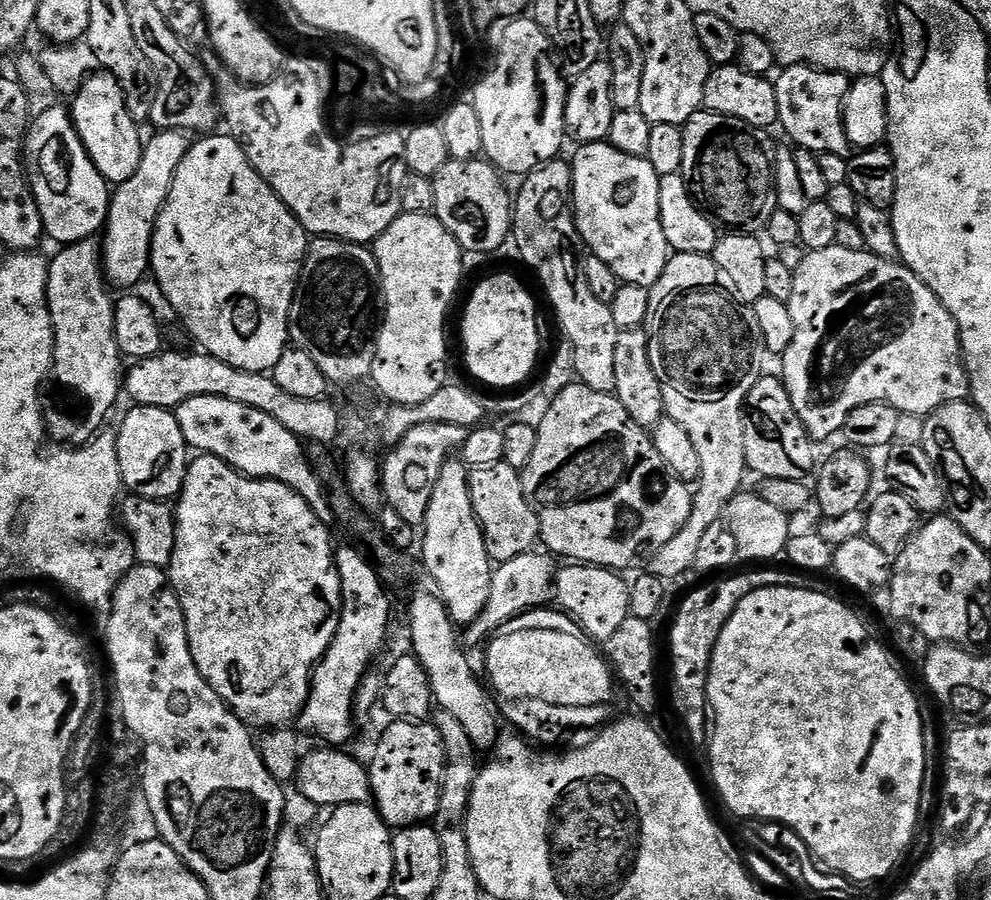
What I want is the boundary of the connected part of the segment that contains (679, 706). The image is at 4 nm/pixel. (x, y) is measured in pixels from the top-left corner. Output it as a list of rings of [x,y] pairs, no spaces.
[[[740,572],[729,580],[696,588],[680,604],[676,617],[672,620],[672,633],[668,636],[668,652],[672,655],[672,708],[680,715],[688,736],[694,743],[703,745],[710,736],[710,709],[708,707],[708,662],[712,647],[721,630],[726,626],[732,611],[750,594],[759,588],[795,588],[797,585],[806,590],[825,591],[823,579],[812,574],[801,575],[792,572]]]

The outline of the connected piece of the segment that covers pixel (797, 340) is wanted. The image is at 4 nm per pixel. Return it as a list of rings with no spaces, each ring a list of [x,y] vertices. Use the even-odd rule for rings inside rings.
[[[840,243],[831,244],[826,250],[808,252],[802,266],[794,270],[794,290],[790,294],[787,305],[790,318],[794,318],[794,338],[782,357],[782,363],[784,363],[782,379],[790,394],[790,402],[798,418],[804,423],[804,429],[817,441],[824,440],[827,436],[834,435],[835,432],[837,435],[843,429],[849,414],[858,410],[858,406],[866,406],[870,402],[884,402],[894,406],[905,417],[927,418],[944,404],[969,399],[968,369],[964,367],[964,347],[960,344],[958,322],[950,314],[950,310],[946,310],[946,306],[937,298],[934,290],[930,290],[930,286],[926,286],[926,282],[922,282],[922,278],[913,274],[899,259],[877,256],[876,253],[864,248],[844,248]]]

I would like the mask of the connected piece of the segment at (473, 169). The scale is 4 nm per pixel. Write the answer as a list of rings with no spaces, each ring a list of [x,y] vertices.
[[[473,158],[470,160],[449,159],[442,170],[438,170],[432,181],[434,186],[434,214],[454,234],[465,253],[496,252],[504,243],[509,243],[512,235],[512,218],[514,215],[514,196],[504,185],[505,177],[496,165],[491,164],[486,158]]]

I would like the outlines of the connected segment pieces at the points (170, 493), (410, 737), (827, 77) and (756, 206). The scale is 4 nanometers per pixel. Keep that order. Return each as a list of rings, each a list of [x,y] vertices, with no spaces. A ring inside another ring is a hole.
[[[141,404],[129,409],[120,429],[114,432],[123,487],[145,500],[175,501],[184,488],[190,463],[190,449],[182,434],[182,426],[178,426],[175,411]]]
[[[393,719],[377,741],[374,762],[368,768],[374,807],[393,829],[431,821],[438,810],[444,777],[444,743],[435,723]]]
[[[789,64],[780,77],[775,77],[778,94],[778,124],[793,140],[796,148],[808,148],[823,154],[837,148],[844,152],[850,148],[844,131],[844,108],[850,80],[843,72],[825,72],[811,64]]]
[[[701,110],[695,112],[691,118],[682,125],[684,130],[684,167],[682,169],[682,175],[685,180],[688,181],[688,187],[696,201],[717,225],[723,226],[728,230],[739,230],[744,234],[756,234],[759,233],[759,228],[767,229],[772,223],[773,216],[777,215],[778,205],[776,202],[776,169],[774,167],[774,147],[768,141],[769,133],[763,128],[758,126],[750,126],[746,122],[742,122],[738,118],[730,118],[729,116],[723,116],[717,112],[710,112],[707,110]]]

